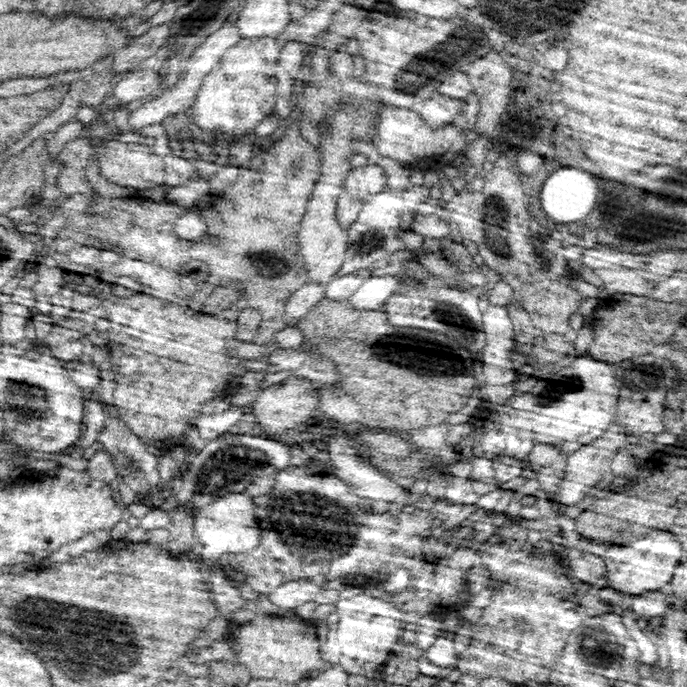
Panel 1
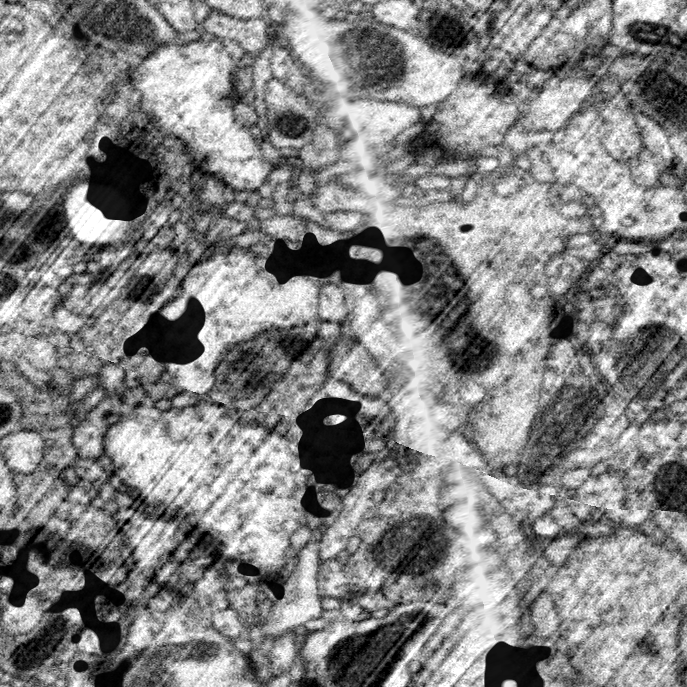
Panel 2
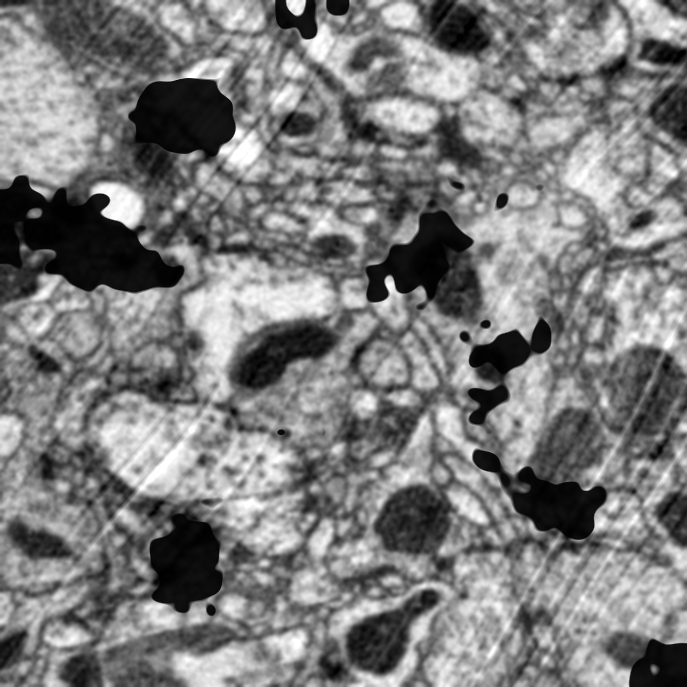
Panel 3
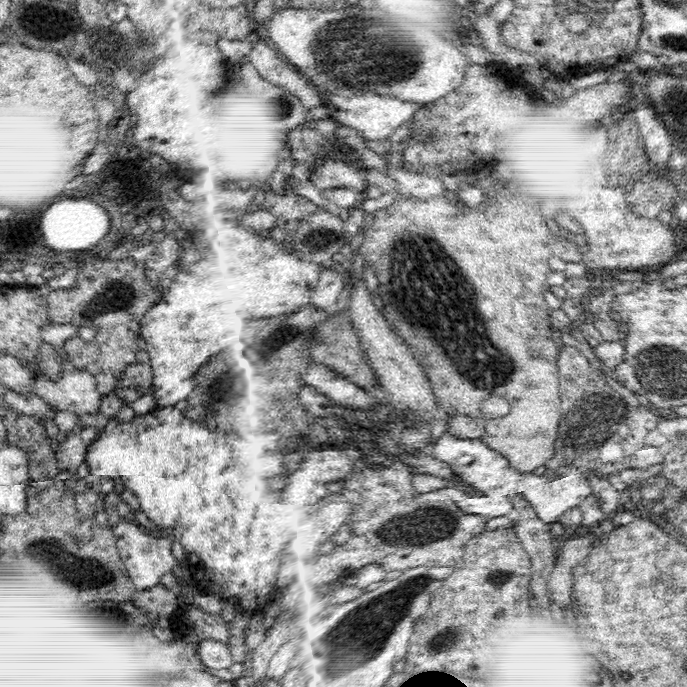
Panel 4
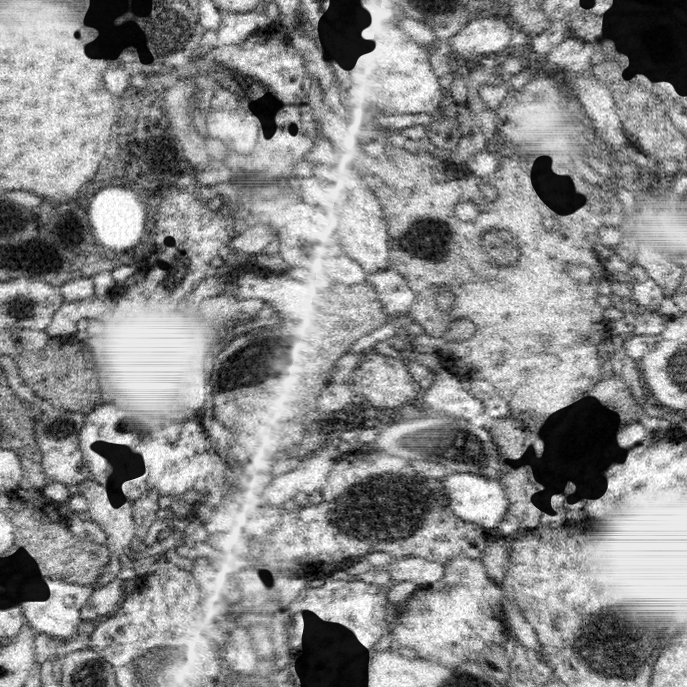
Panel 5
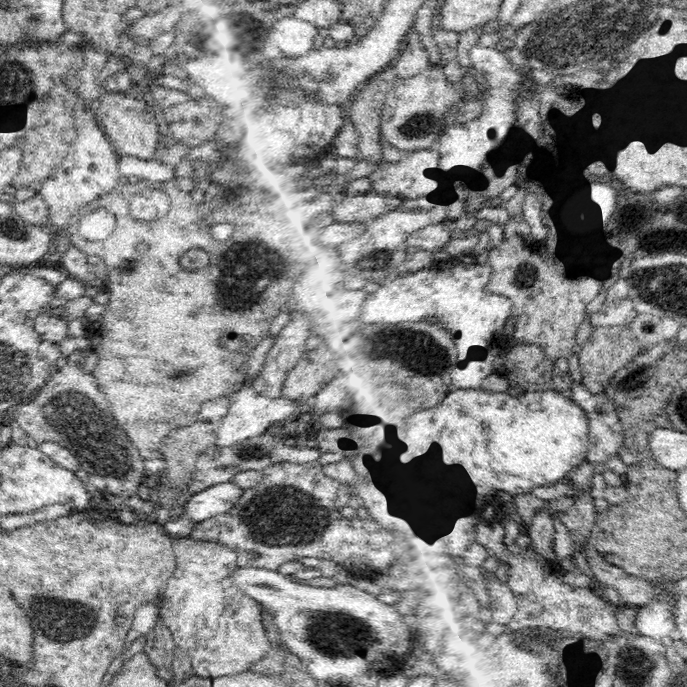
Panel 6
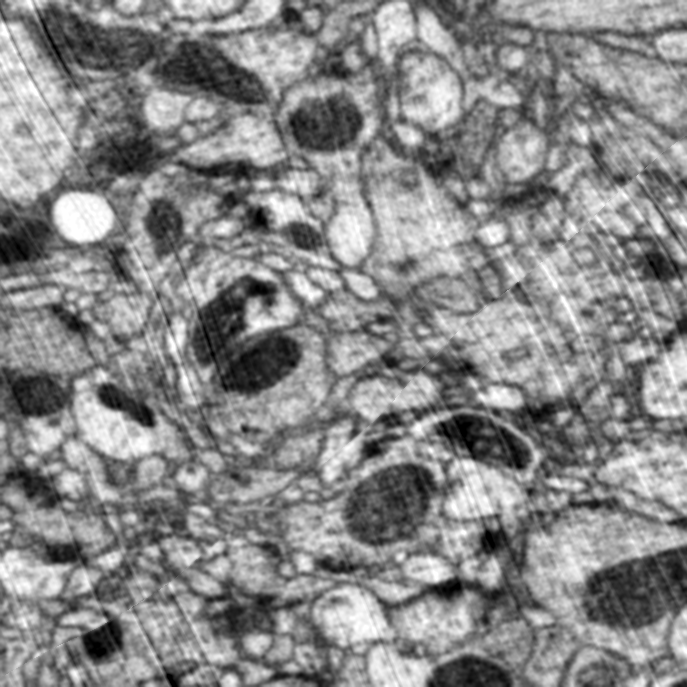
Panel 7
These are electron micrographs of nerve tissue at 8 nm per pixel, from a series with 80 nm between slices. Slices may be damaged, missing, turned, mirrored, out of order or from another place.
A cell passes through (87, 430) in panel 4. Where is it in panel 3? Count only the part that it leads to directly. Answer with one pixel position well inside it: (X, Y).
(68, 419)

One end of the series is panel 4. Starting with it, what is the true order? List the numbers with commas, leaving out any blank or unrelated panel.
4, 2, 3, 6, 5, 1, 7

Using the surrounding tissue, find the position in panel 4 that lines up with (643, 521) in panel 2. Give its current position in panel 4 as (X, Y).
(669, 506)

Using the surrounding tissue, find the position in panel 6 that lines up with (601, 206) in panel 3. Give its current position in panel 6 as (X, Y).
(66, 218)

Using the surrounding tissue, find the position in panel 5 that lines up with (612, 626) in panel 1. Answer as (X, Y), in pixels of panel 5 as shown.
(78, 659)

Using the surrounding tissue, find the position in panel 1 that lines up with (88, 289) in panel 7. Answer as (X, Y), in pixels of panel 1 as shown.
(576, 274)

